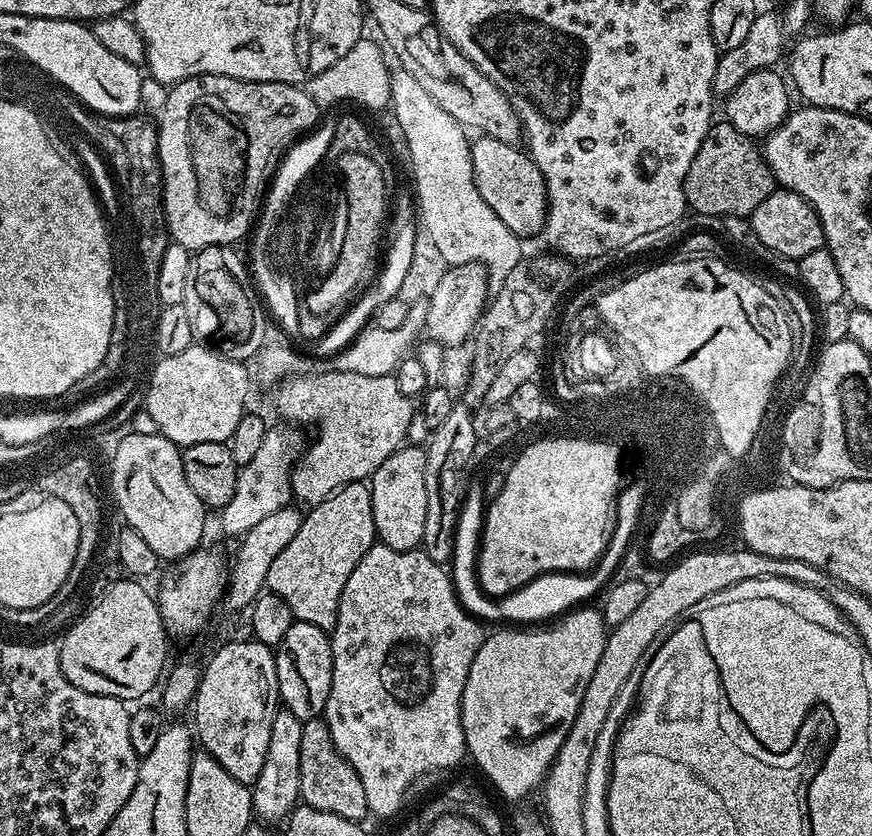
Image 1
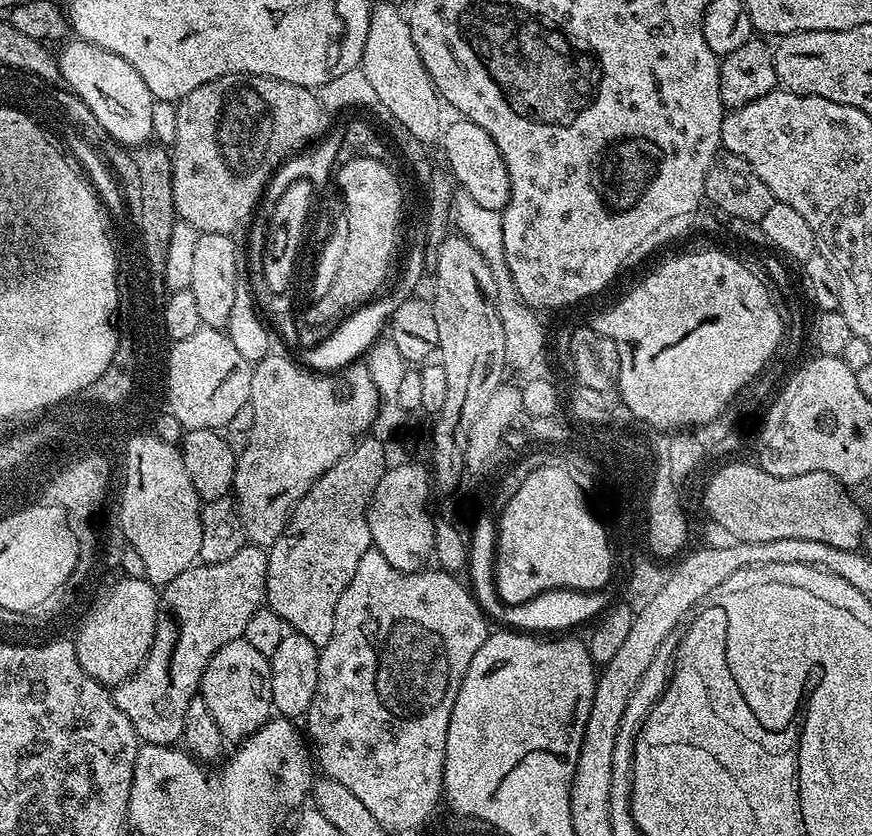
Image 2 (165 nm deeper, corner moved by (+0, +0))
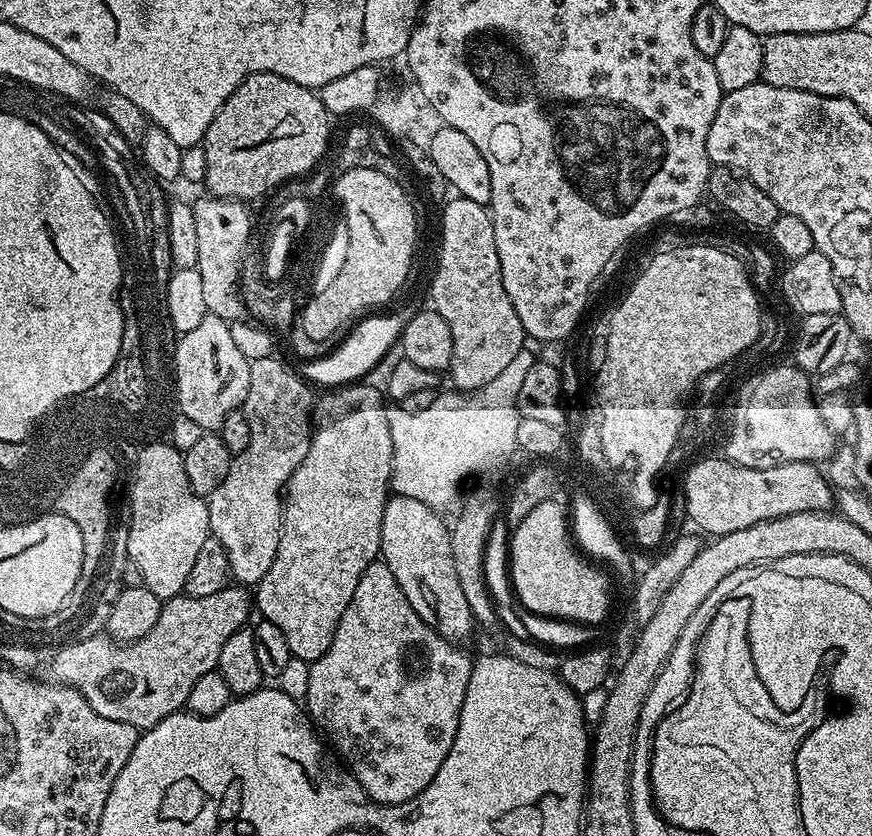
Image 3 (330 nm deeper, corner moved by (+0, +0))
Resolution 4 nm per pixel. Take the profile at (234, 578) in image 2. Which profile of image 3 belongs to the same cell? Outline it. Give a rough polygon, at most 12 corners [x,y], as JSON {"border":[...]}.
{"border":[[250,592],[163,601],[126,652],[64,651],[54,675],[141,730],[187,705],[249,623]]}

